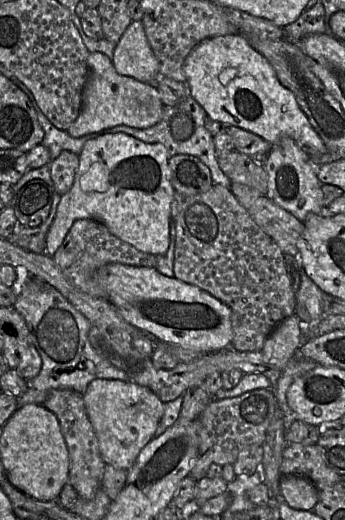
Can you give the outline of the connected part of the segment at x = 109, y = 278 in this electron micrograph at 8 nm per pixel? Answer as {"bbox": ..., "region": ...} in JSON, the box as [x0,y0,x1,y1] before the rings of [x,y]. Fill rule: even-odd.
{"bbox":[97,263,231,354],"region":[[[109,263],[97,272],[107,300],[130,325],[163,344],[176,344],[204,354],[231,347],[231,309],[196,285],[167,277],[154,267]]]}

